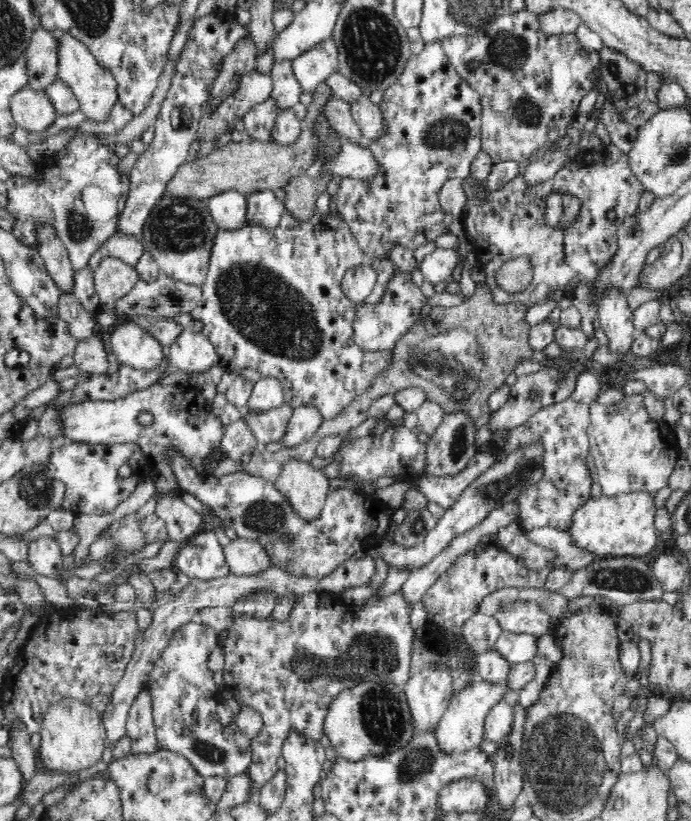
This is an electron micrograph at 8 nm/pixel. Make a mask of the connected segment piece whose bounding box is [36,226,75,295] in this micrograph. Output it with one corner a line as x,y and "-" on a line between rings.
49,226
38,228
36,248
44,261
47,273
52,277
61,295
73,295
74,267
71,265
67,248

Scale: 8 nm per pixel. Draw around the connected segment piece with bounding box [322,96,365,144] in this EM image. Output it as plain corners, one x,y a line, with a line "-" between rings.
332,96
322,109
327,121
330,122
330,126
340,130
340,133
346,135
347,140
356,144
365,142
365,139
361,136
361,129
351,115
351,108
348,102

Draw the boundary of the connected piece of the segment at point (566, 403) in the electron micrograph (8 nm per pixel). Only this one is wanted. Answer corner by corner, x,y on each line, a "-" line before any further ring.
592,366
576,370
575,387
572,394
559,403
540,409
518,428
498,432
504,440
504,451
524,443
544,443
544,476
538,484
528,486
518,500
521,503
520,526
526,531
550,527
570,531
574,527
575,515
591,500
592,481
586,467
586,455
590,450
588,428
590,428
590,406
597,404
602,384

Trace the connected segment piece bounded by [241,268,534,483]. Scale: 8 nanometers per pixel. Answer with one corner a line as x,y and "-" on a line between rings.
462,268
461,294
462,304
454,306
458,312
432,312
422,316
410,330
398,339
389,353
389,365
382,369
345,409
334,418
325,419
311,438
294,446
277,452
252,452
242,461
242,468
252,476
262,477
272,483
278,478
285,462
294,458
310,461
316,456
319,440
328,435
344,435
356,428
369,417
370,404
384,395
393,395
404,387
418,387
425,397
443,408
445,414
464,412
472,420
489,414
488,397
500,385
505,383
508,375
514,373
516,366
530,360
533,348
527,342
527,328
523,324
523,314
528,309
520,302
498,304
492,289
486,282
478,283
472,278
472,268

